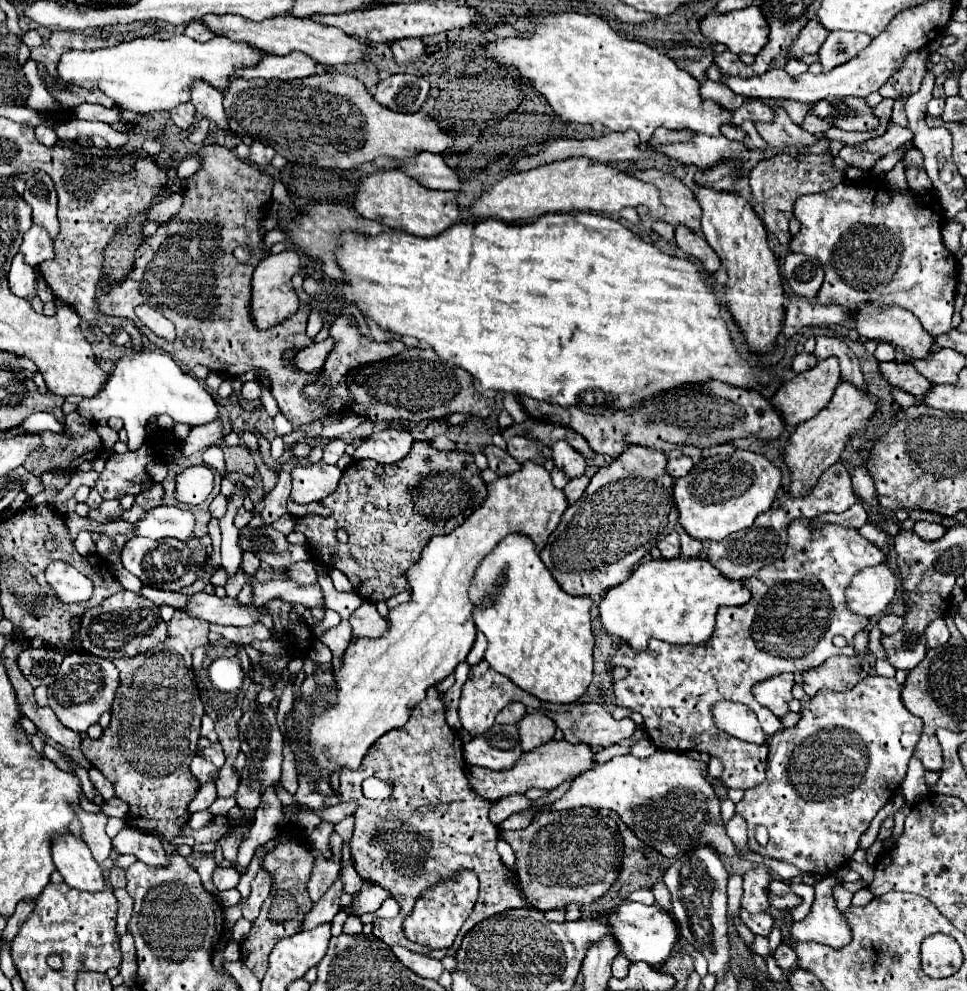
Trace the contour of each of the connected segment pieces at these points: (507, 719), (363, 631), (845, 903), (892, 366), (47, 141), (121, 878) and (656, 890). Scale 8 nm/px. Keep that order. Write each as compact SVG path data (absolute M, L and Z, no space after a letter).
M513 702L511 706L505 706L499 714L497 714L497 722L499 724L519 724L519 720L527 714L525 706L519 702Z
M363 602L351 614L349 622L353 626L353 638L379 638L389 626L389 620L383 618L371 602Z
M841 884L835 886L835 900L837 900L837 908L839 908L841 912L845 912L845 910L851 906L851 898L853 898L853 894L847 892Z
M883 362L879 364L879 370L891 386L897 386L913 396L925 396L933 388L933 384L923 378L909 362Z
M37 126L37 128L35 128L35 136L37 136L37 140L39 140L43 146L55 146L55 144L59 142L57 134L55 134L51 128L47 128L47 126Z
M113 866L111 872L109 872L109 882L113 888L125 888L127 886L127 876L125 876L125 868L119 868L119 866Z
M659 880L659 882L655 882L653 884L653 895L655 897L655 902L663 908L663 910L667 910L667 912L671 912L671 902L669 902L669 894L667 894L667 888L663 886L663 880Z

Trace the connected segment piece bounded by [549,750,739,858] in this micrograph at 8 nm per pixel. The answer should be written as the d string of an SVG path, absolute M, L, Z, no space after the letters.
M657 750L649 758L615 756L605 764L587 770L571 782L567 794L551 804L551 810L569 810L577 806L615 810L635 836L659 850L663 856L677 856L695 846L709 844L721 856L739 854L721 826L721 816L711 816L711 782L705 776L707 764L687 754Z

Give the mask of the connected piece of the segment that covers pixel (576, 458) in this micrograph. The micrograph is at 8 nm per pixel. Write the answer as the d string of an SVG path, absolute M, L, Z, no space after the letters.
M559 440L551 446L553 450L553 462L559 470L563 470L569 478L575 478L575 476L581 476L585 472L585 458L573 448L573 446L567 446L565 440Z

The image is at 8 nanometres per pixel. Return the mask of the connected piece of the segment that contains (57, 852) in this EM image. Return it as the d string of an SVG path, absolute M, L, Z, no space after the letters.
M73 834L53 840L53 862L65 884L85 892L107 890L107 880L101 872L101 866L93 860L91 850L83 840L77 840Z

